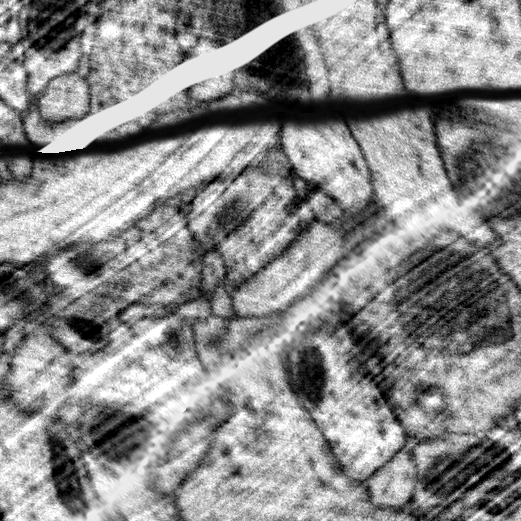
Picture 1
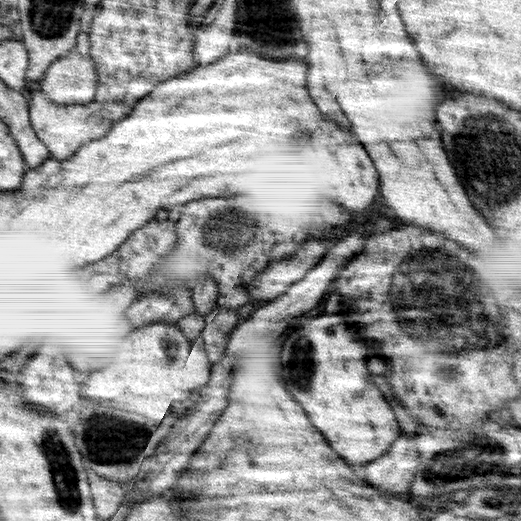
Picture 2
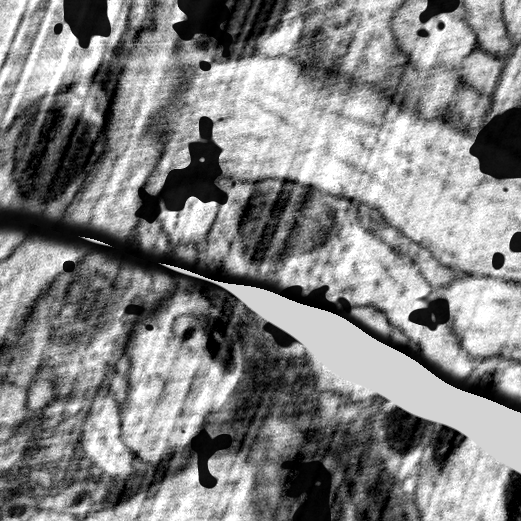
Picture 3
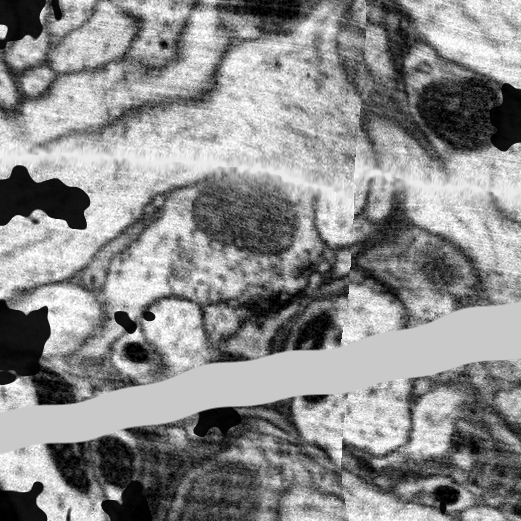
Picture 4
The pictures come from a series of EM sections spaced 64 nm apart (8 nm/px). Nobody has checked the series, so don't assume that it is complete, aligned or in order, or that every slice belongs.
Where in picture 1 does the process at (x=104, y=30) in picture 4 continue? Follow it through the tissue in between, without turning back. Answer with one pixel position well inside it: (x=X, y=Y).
(x=67, y=98)

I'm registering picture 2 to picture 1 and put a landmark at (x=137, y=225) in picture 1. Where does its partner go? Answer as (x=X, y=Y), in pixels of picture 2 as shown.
(x=131, y=236)

